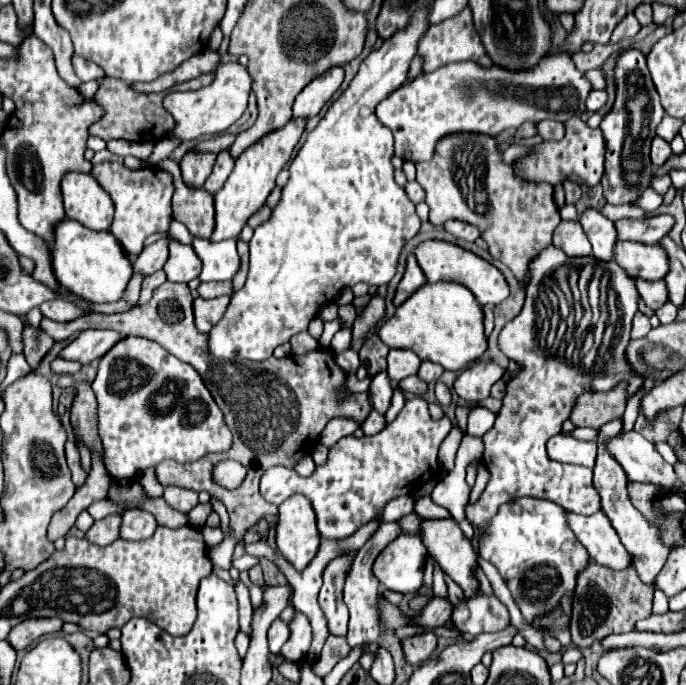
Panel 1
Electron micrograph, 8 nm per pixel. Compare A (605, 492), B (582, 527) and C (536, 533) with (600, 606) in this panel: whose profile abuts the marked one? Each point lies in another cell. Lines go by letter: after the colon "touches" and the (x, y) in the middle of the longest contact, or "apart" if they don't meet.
A: touches (639, 576)
B: touches (609, 566)
C: touches (578, 575)

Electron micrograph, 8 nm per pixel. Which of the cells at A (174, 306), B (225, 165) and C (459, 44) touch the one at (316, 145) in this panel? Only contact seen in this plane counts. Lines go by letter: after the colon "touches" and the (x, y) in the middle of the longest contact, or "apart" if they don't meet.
A: touches (232, 359)
B: apart
C: touches (421, 39)

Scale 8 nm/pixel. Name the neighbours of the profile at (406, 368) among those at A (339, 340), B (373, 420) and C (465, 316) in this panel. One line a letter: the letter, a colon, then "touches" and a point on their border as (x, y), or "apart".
A: apart
B: apart
C: touches (408, 349)

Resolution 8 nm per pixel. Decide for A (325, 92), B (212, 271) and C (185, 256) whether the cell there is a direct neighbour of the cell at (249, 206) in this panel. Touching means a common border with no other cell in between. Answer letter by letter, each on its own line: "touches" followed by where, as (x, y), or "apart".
A: touches (301, 117)
B: touches (223, 239)
C: apart

